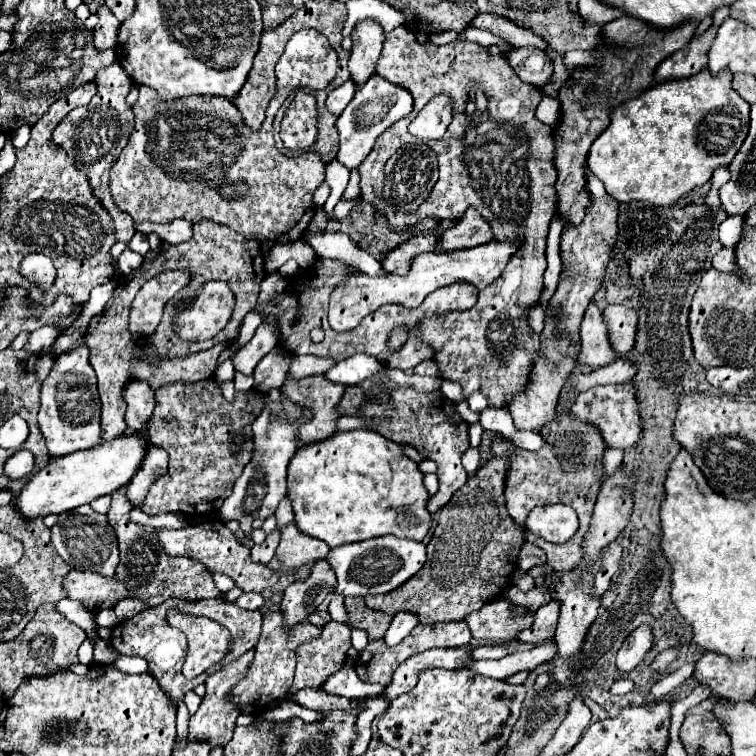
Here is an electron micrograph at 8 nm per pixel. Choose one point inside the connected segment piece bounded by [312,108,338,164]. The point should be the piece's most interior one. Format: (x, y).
(327, 139)

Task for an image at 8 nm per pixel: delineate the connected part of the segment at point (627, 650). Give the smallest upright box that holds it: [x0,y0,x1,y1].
[616,624,654,672]

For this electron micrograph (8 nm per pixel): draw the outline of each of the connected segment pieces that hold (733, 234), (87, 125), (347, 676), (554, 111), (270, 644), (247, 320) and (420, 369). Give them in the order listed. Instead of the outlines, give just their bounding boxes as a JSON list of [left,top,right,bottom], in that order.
[[720,216,744,248],[52,62,136,244],[318,664,384,698],[536,90,560,126],[232,612,322,714],[240,310,262,346],[414,360,439,378]]

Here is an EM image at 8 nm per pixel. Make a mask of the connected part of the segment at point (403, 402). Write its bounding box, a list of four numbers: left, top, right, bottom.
[358,376,470,514]

